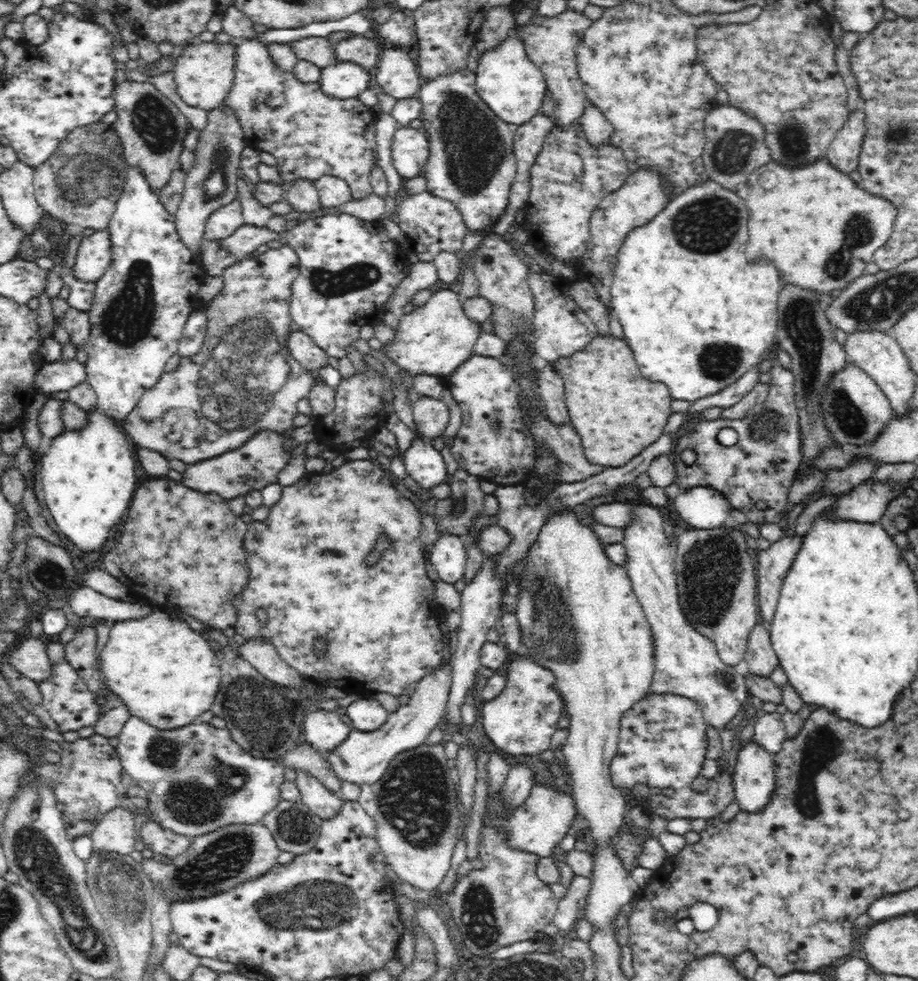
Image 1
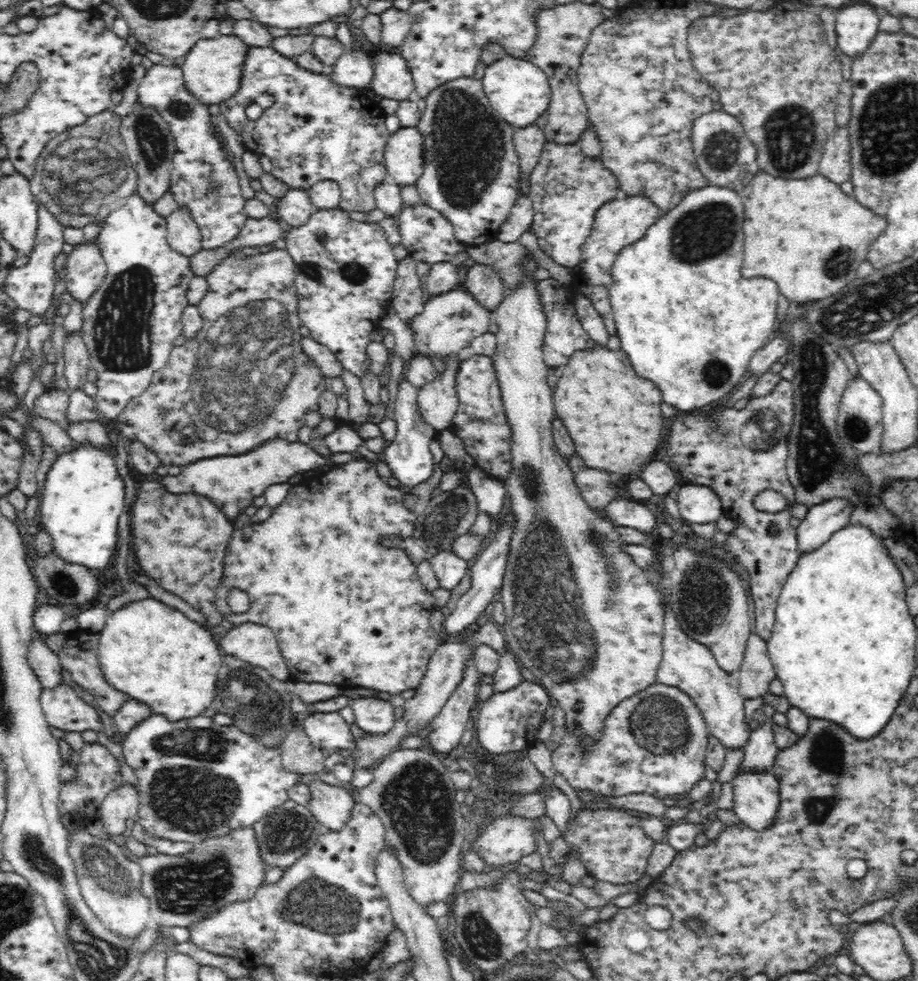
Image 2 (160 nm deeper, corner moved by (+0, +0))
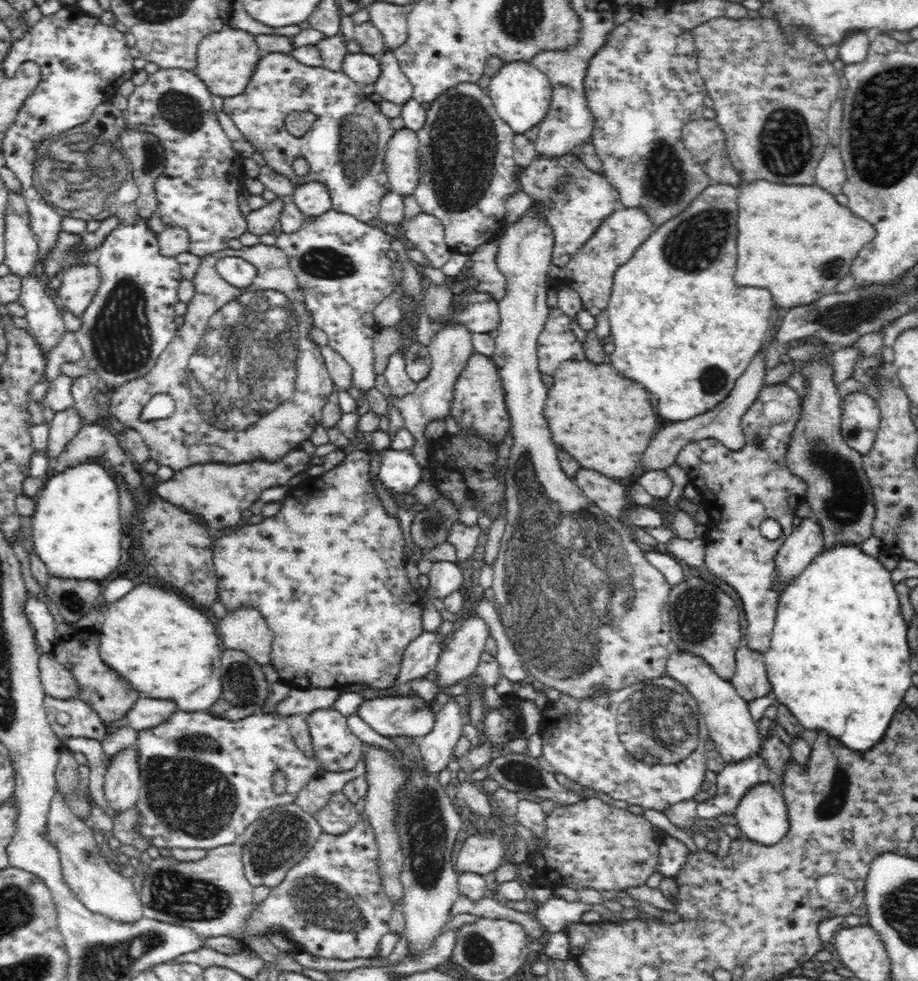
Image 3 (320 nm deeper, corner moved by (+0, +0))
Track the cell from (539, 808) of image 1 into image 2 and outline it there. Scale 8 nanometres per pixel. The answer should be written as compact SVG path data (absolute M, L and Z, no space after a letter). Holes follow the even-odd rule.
M504 816L499 819L492 820L492 822L480 833L477 837L473 835L474 843L471 848L478 852L482 857L484 864L488 866L504 866L506 864L520 862L520 858L526 854L532 854L536 850L536 840L532 836L532 832L536 830L538 822L534 820L524 820L520 816Z

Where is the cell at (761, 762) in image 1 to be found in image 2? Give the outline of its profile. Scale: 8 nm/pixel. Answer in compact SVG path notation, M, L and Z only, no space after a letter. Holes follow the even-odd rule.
M742 769L730 784L733 785L733 811L739 820L753 829L764 829L774 821L779 806L779 780L766 770Z

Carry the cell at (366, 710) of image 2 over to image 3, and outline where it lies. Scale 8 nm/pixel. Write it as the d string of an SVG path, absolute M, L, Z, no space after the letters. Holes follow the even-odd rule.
M385 696L366 699L357 714L378 734L420 738L434 728L435 713L422 697Z

